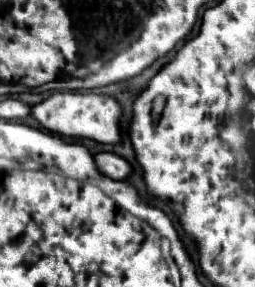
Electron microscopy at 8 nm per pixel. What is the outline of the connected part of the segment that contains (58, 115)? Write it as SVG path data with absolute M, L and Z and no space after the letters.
M58 92L52 94L48 100L36 104L32 108L32 116L50 132L60 136L76 136L76 138L90 138L102 144L120 144L122 142L122 106L114 96L108 94L80 94L80 92Z

